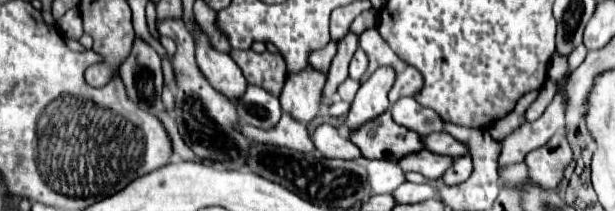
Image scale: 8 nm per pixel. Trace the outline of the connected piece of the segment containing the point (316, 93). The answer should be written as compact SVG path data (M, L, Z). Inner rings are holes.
M305 67L299 73L289 73L279 97L283 111L293 115L301 123L309 123L321 109L323 85L325 73L313 71L313 67Z

